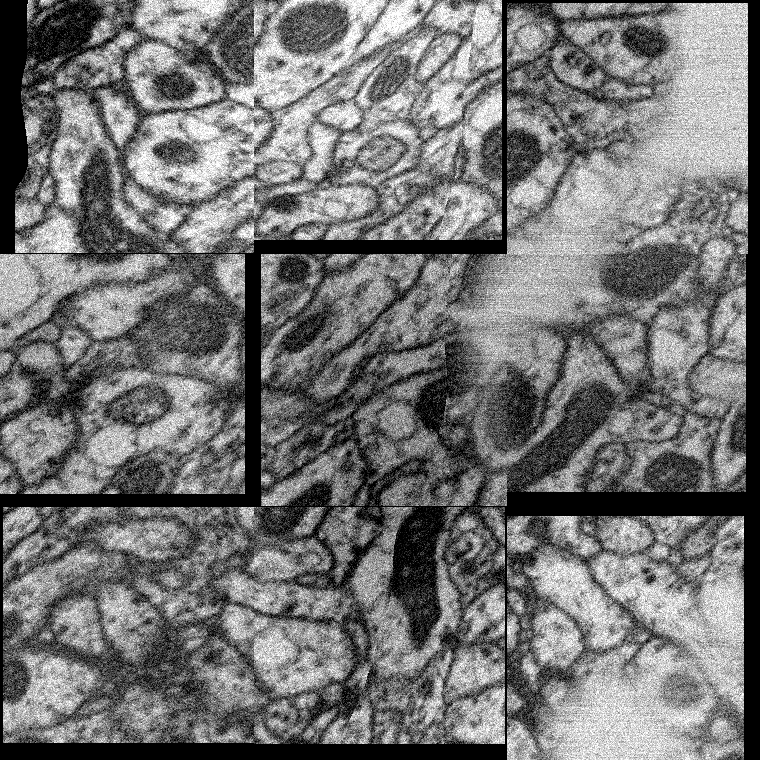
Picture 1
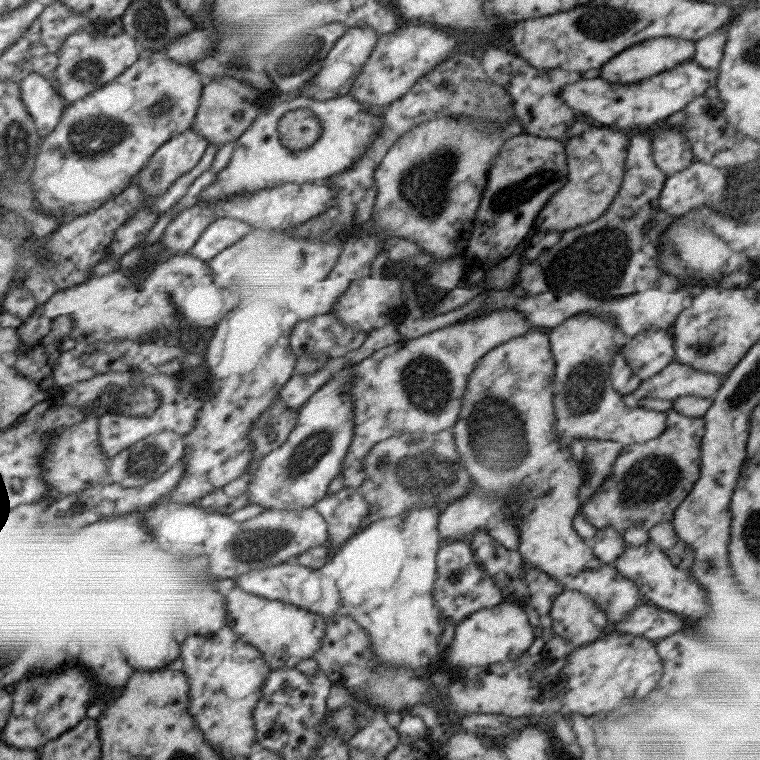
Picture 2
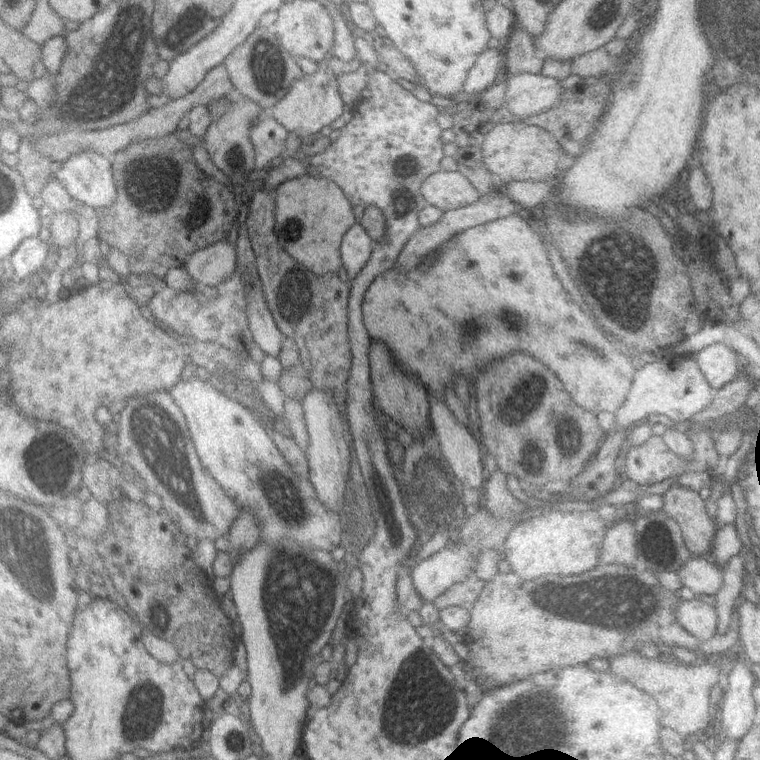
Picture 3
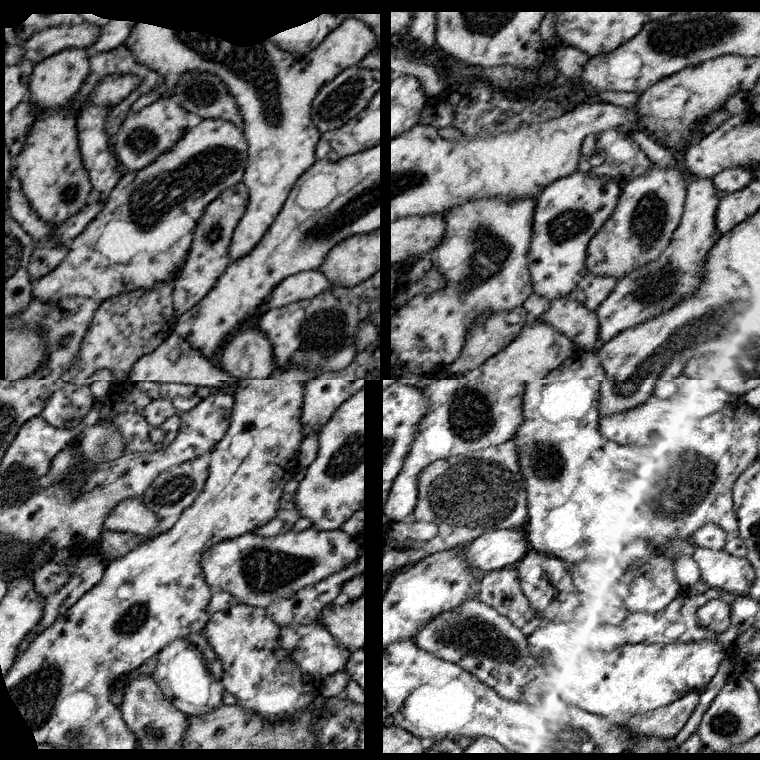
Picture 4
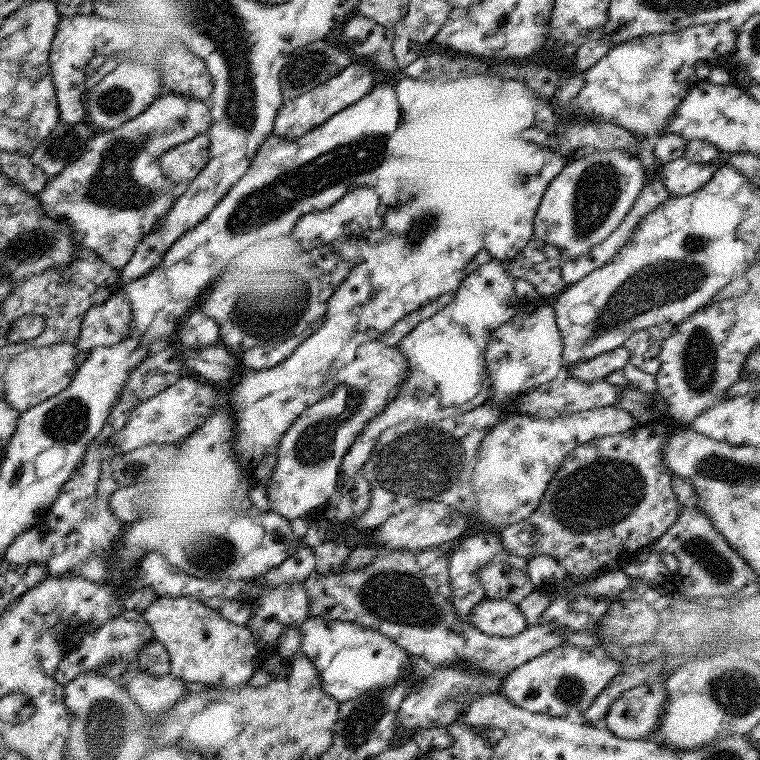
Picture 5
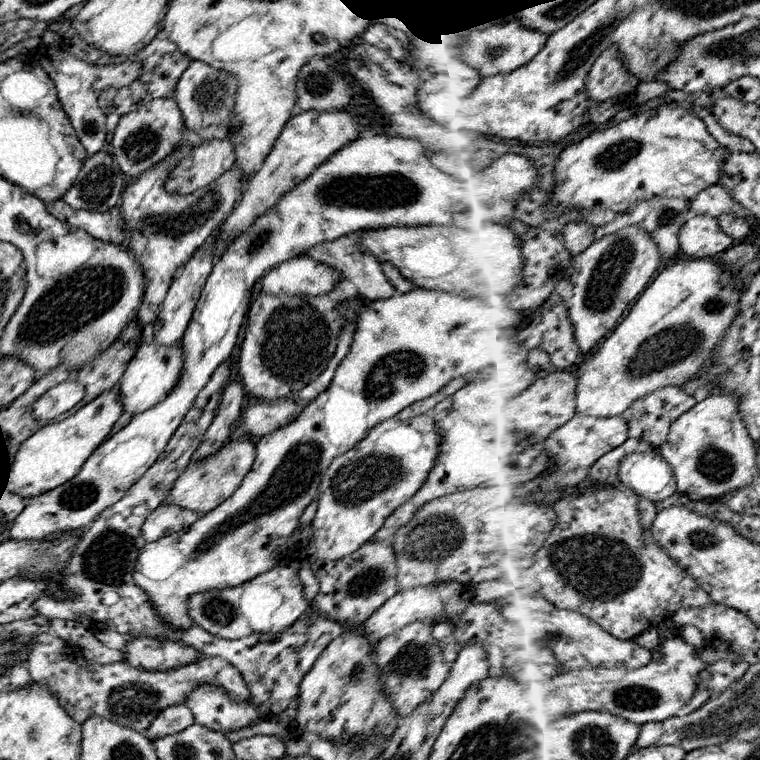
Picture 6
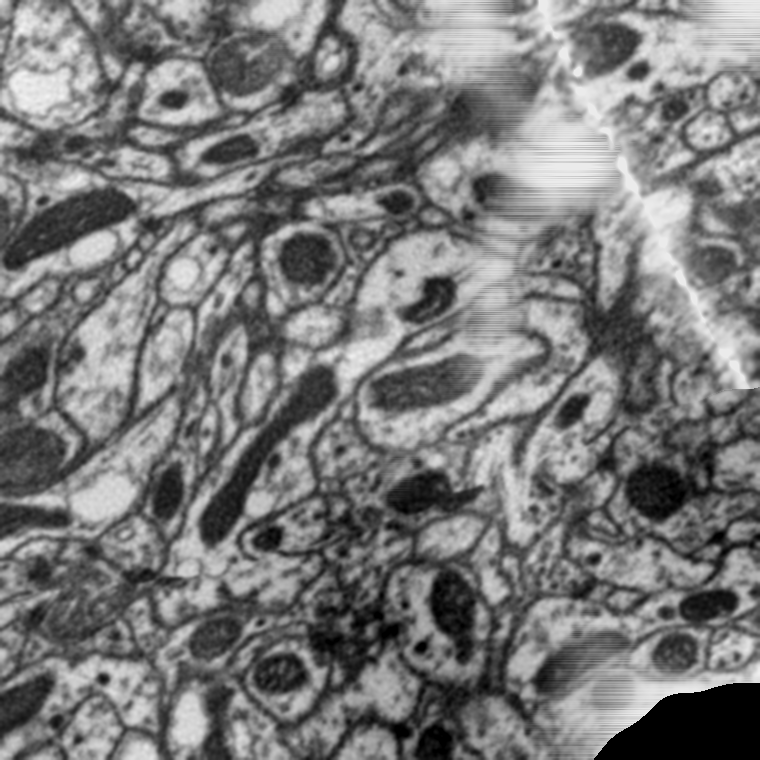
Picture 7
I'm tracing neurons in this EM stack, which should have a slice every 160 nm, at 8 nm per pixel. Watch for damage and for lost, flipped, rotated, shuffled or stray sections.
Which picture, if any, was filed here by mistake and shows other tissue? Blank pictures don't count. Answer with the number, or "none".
3

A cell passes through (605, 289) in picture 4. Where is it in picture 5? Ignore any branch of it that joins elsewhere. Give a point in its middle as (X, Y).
(538, 263)

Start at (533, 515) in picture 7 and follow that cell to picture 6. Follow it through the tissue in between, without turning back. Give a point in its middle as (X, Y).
(450, 539)

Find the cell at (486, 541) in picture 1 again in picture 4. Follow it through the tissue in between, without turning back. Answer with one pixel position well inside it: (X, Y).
(500, 589)

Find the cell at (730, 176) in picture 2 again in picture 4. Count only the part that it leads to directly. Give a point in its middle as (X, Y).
(733, 208)

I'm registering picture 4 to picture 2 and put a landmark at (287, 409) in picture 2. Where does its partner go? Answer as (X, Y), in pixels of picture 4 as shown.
(308, 434)

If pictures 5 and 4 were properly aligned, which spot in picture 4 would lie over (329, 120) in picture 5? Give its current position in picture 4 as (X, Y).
(367, 151)

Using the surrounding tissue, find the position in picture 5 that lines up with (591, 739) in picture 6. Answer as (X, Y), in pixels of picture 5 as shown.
(569, 686)

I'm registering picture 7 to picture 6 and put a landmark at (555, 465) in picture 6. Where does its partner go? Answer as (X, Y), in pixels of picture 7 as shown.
(600, 386)

